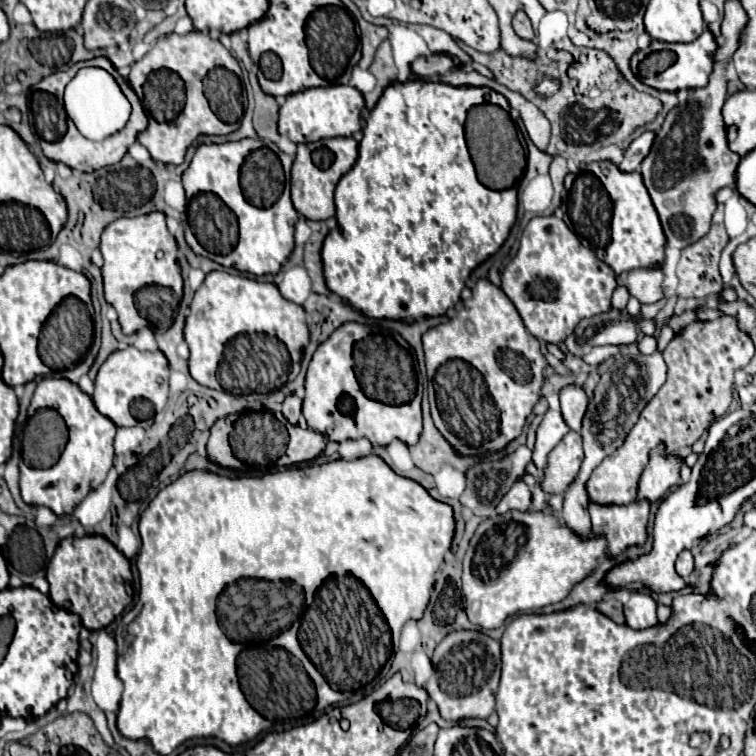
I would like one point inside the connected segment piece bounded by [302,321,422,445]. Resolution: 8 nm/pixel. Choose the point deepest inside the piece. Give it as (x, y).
(334, 405)

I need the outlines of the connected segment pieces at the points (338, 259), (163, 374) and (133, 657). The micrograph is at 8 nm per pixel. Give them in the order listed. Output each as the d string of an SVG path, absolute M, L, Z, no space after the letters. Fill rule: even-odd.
M394 81L390 83L382 97L378 99L376 107L366 117L366 127L362 129L362 141L358 143L358 159L354 167L338 181L336 185L336 227L328 233L324 247L322 247L322 261L324 261L324 277L326 285L332 293L346 299L354 309L360 309L364 315L374 319L424 319L424 317L436 317L444 315L450 307L454 307L460 301L460 291L466 287L466 279L478 267L484 263L490 255L494 255L504 241L508 239L508 233L516 221L516 187L494 191L484 187L474 171L474 163L470 159L466 139L464 139L464 121L466 121L466 109L470 105L478 105L478 101L490 101L496 103L494 91L488 87L454 87L448 83L432 83L432 81Z
M128 345L122 351L114 351L98 369L96 391L92 395L92 401L96 409L108 419L112 419L118 427L136 425L138 419L130 413L130 405L136 399L148 399L158 411L164 409L168 399L168 375L168 359L162 351L138 351L136 347Z
M368 455L368 457L360 457L360 459L354 459L354 461L344 461L344 459L338 459L338 461L330 461L330 463L324 463L324 465L308 465L308 467L290 467L290 468L285 468L285 469L282 469L282 471L277 471L277 470L276 470L276 471L274 471L274 472L273 472L273 471L271 471L271 472L267 472L267 473L266 473L266 475L262 475L262 477L232 477L232 479L230 479L230 477L224 477L224 475L218 475L218 473L212 473L212 471L202 471L202 469L194 469L194 471L186 471L186 473L184 473L184 475L180 475L180 477L178 477L178 479L176 479L176 481L172 481L172 483L170 483L170 485L166 485L166 487L164 487L164 489L160 489L160 491L158 491L158 495L156 495L156 497L154 497L154 499L152 499L152 501L150 501L150 503L148 503L148 507L146 507L146 509L144 509L144 511L142 511L142 515L140 515L140 537L142 537L142 547L140 547L140 553L138 553L138 557L136 557L136 567L138 567L138 573L140 573L140 597L138 597L138 601L136 601L136 605L134 605L134 607L132 607L132 609L130 609L130 611L126 611L126 613L124 613L124 615L122 615L122 621L120 621L120 625L118 625L118 629L116 629L116 643L118 643L118 677L120 677L120 679L122 679L122 683L124 683L124 691L122 691L122 701L120 701L120 709L118 709L118 729L120 729L120 733L122 733L122 735L124 735L124 737L128 737L128 739L142 739L142 737L146 737L146 739L150 739L150 743L152 743L152 747L154 747L154 751L158 751L158 753L162 753L162 755L168 755L168 753L172 753L172 751L174 751L174 749L176 749L176 747L178 747L178 745L180 745L180 743L184 743L184 741L188 741L188 739L194 739L194 737L216 737L216 739L222 739L222 741L226 741L226 743L230 743L230 745L240 745L240 743L246 743L246 741L250 741L250 739L254 739L254 737L256 737L256 735L258 735L258 733L268 733L268 731L286 731L286 729L292 729L292 727L298 727L298 725L304 725L304 723L310 723L310 721L314 721L314 719L318 719L318 717L320 717L320 715L322 715L322 711L324 711L324 709L326 709L326 707L328 707L328 705L336 705L336 703L340 703L340 701L342 701L342 703L344 703L344 701L358 701L358 699L360 699L360 697L362 697L362 695L364 695L364 693L360 693L360 687L364 687L364 685L368 685L368 683L370 683L370 681L372 681L372 679L374 679L374 677L376 677L376 673L380 673L380 669L382 669L382 667L384 667L384 665L386 665L386 661L388 661L388 659L390 659L390 655L392 655L392 653L394 653L394 645L398 645L398 639L400 639L400 631L402 631L402 625L404 625L404 623L406 623L406 621L408 621L408 619L420 619L420 617L422 617L422 613L424 613L424 609L426 609L426 605L428 605L428 599L430 599L430 589L432 589L432 585L434 585L434 573L436 573L436 571L438 571L438 567L440 567L440 565L442 565L442 561L444 561L444 553L446 553L446 551L448 551L448 549L450 549L450 543L452 543L452 537L454 537L454 515L452 515L452 507L450 507L450 505L448 505L448 503L442 503L442 501L436 501L436 499L434 499L434 497L430 497L430 495L428 495L428 491L426 491L426 489L424 489L424 487L422 487L422 485L420 485L420 483L416 483L416 481L412 481L412 479L406 479L406 477L402 477L402 475L398 475L398 473L394 473L394 471L392 471L392 469L390 469L390 467L388 467L388 465L386 465L386 463L384 463L384 459L382 459L382 457L376 457L376 455ZM240 577L258 577L258 579L290 579L290 581L294 581L294 583L298 583L298 585L302 585L302 587L304 587L304 593L306 593L306 609L304 609L304 615L306 615L306 617L308 617L308 623L310 623L310 625L312 625L312 627L308 627L308 629L306 629L306 627L300 627L300 625L301 625L301 623L300 623L300 621L298 621L298 620L297 620L297 621L295 621L295 622L294 622L294 623L293 623L293 624L292 624L292 625L291 625L291 627L290 627L290 629L287 629L287 630L286 630L286 631L283 631L283 632L282 632L282 635L278 635L278 637L274 637L274 639L273 639L273 643L271 643L271 645L272 645L272 653L274 653L274 665L272 665L272 681L240 681L240 683L238 683L238 675L236 675L236 657L238 657L238 655L239 655L239 654L240 654L240 652L241 652L241 651L242 651L242 649L243 649L243 648L244 648L244 645L243 645L243 644L242 644L242 643L234 643L234 641L231 641L231 640L230 640L230 639L228 639L228 637L226 637L226 635L224 635L224 633L222 633L222 629L220 629L220 624L219 624L219 622L218 622L218 617L217 617L217 615L216 615L216 597L218 597L218 595L220 595L220 593L222 593L222 589L224 589L224 587L226 587L226 585L230 585L230 583L234 583L234 581L238 581L238 579L240 579Z

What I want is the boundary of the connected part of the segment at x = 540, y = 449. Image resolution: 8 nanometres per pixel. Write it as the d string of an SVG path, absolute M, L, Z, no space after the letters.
M548 409L544 413L544 419L540 421L538 429L536 429L536 445L534 445L534 457L532 461L536 463L538 469L542 469L542 465L546 465L546 455L550 453L550 449L554 449L554 445L558 445L558 441L568 433L570 429L566 429L566 423L562 421L562 415L554 409Z

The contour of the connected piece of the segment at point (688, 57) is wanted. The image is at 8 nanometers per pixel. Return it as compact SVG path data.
M704 29L704 33L694 39L692 43L664 43L664 41L652 41L652 45L646 49L646 51L640 51L634 55L632 59L632 71L638 75L638 63L640 63L640 55L648 55L650 51L662 51L662 49L670 49L678 55L676 63L672 67L668 67L666 71L658 73L656 77L652 79L646 79L642 77L642 81L654 89L660 89L660 91L680 91L680 89L696 89L696 87L704 87L708 83L708 77L712 73L712 67L714 67L714 53L718 49L718 43L712 35L710 29Z

